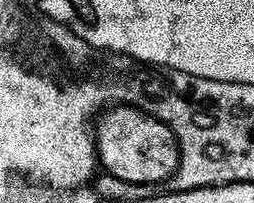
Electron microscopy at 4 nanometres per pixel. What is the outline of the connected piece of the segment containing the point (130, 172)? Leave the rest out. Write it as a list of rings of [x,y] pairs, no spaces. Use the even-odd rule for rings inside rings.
[[[113,106],[102,111],[95,120],[95,143],[100,167],[125,184],[168,181],[181,163],[181,150],[172,130],[140,108]]]

